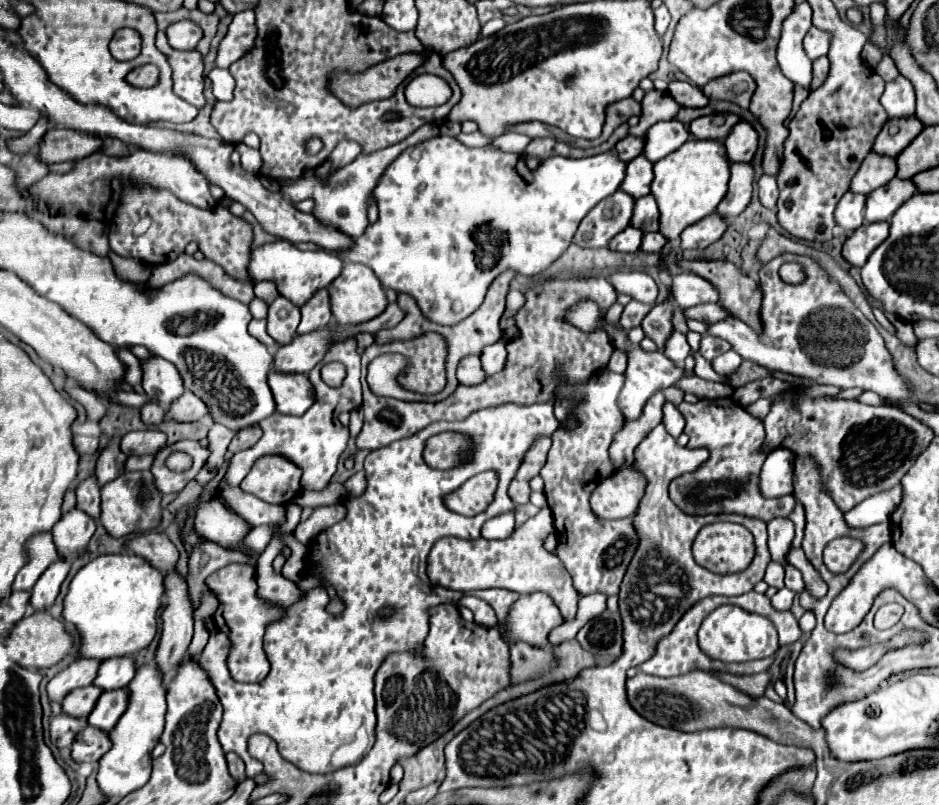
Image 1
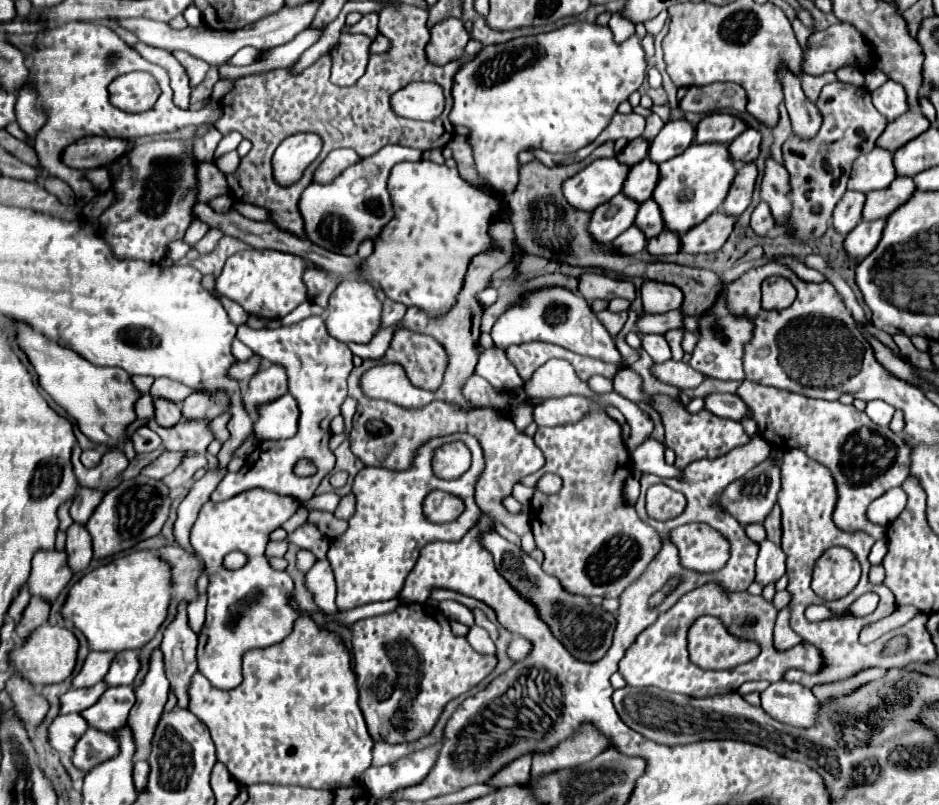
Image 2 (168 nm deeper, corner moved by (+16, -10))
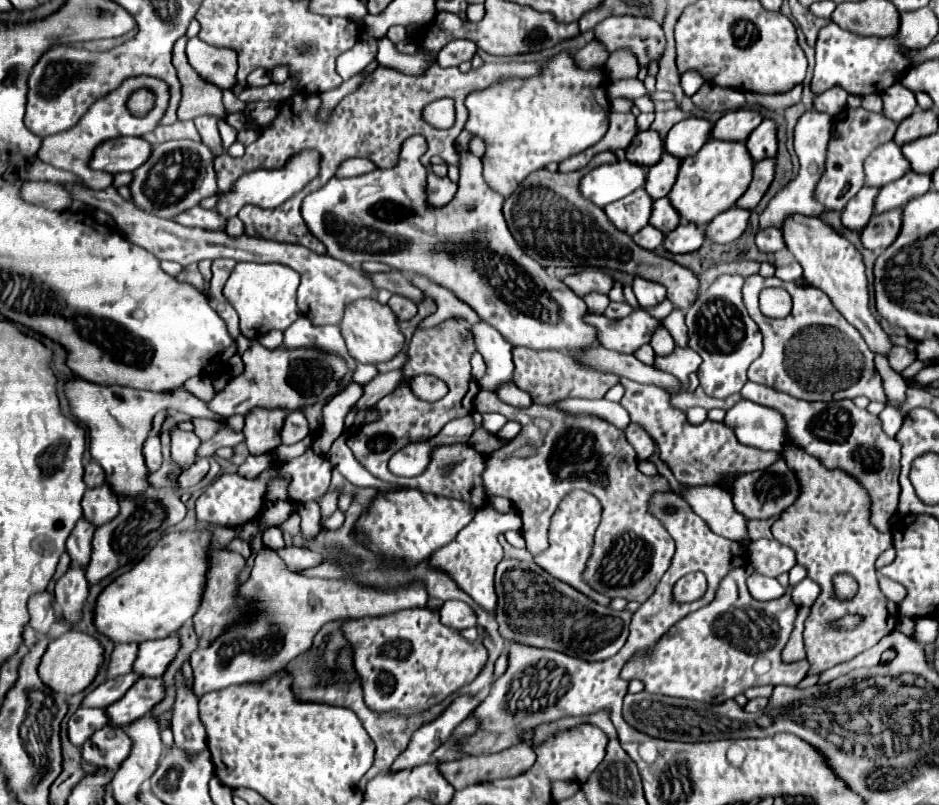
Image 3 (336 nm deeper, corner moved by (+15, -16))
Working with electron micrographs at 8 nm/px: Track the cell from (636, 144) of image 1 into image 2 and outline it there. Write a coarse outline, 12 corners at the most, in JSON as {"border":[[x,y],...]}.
{"border":[[636,138],[616,154],[620,164],[634,166],[648,154],[648,140]]}

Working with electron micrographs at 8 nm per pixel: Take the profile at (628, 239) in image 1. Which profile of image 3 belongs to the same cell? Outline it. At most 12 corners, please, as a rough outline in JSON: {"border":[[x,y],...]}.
{"border":[[649,224],[633,236],[641,248],[655,250],[663,232]]}

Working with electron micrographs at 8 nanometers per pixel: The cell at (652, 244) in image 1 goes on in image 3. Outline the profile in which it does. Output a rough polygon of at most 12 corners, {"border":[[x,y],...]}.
{"border":[[681,222],[665,236],[665,248],[675,254],[695,252],[705,242],[705,230]]}

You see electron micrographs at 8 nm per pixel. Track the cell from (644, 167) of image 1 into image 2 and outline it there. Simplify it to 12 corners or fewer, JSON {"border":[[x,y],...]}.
{"border":[[642,160],[630,168],[624,196],[642,204],[652,196],[658,166]]}

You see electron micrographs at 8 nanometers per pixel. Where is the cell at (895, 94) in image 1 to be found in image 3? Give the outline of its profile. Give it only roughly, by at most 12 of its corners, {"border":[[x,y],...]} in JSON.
{"border":[[901,82],[881,92],[885,116],[897,124],[917,110]]}

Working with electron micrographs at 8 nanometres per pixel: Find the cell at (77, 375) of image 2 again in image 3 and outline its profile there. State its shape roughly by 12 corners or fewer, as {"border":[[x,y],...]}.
{"border":[[65,382],[89,452],[117,498],[149,482],[143,442],[159,410],[227,422],[175,388],[165,394]]}

